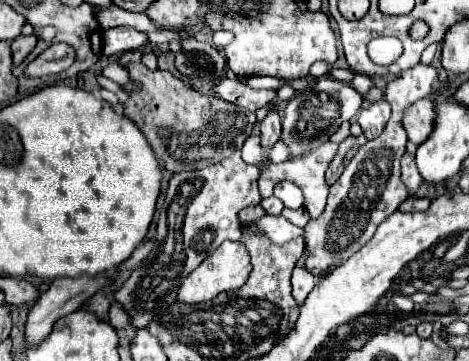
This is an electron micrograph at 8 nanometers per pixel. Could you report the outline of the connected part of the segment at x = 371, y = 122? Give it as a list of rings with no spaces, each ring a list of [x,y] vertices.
[[[381,99],[377,103],[365,105],[357,117],[357,123],[363,129],[363,135],[371,141],[385,129],[389,115],[391,115],[391,105],[385,99]]]

